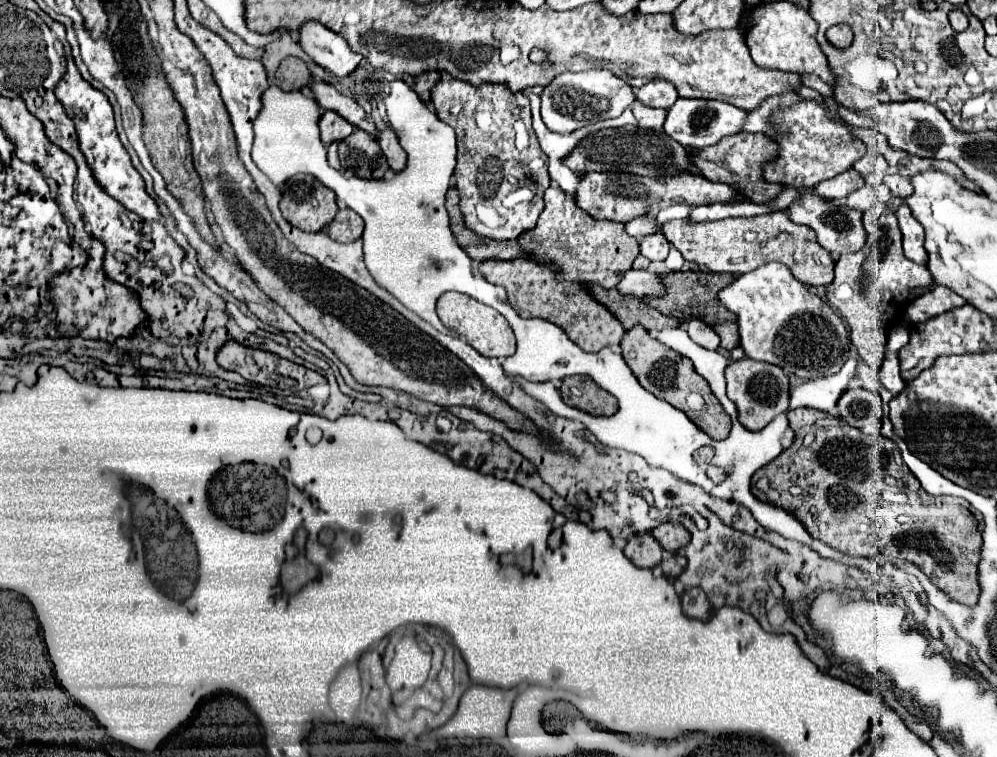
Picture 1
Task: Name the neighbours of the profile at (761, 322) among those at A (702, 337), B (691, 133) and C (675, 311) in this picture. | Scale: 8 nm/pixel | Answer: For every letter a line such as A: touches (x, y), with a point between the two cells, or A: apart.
A: apart
B: apart
C: touches (722, 303)

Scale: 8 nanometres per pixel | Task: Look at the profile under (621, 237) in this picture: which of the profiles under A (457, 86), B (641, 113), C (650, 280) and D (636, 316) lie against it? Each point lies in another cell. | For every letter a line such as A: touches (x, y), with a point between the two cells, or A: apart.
A: touches (539, 214)
B: apart
C: touches (618, 275)
D: touches (604, 305)

